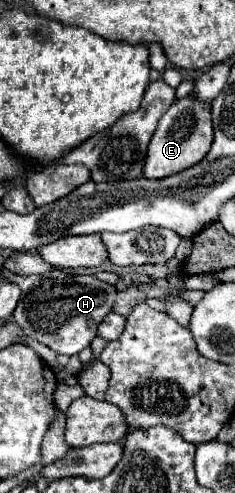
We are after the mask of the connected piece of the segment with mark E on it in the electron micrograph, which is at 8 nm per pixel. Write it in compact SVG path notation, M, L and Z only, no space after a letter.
M193 96L177 100L159 120L155 134L151 136L147 158L143 166L143 176L147 178L165 178L175 172L183 172L205 158L213 142L213 124L211 112L205 104L197 102Z

